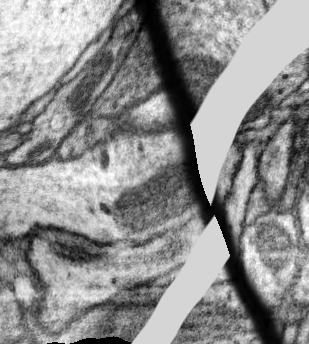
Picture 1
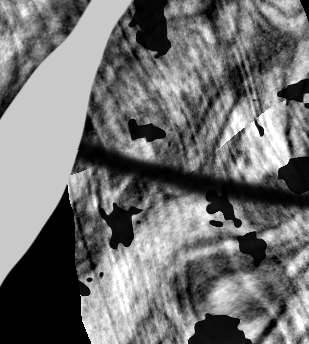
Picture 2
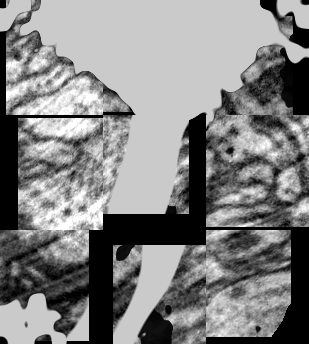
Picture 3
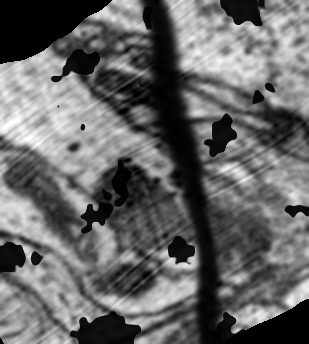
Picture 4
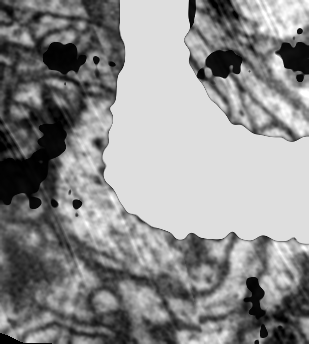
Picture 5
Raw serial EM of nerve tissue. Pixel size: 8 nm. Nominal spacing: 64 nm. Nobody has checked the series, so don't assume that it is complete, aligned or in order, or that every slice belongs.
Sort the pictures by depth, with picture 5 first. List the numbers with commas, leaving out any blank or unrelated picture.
5, 3, 2, 4, 1

